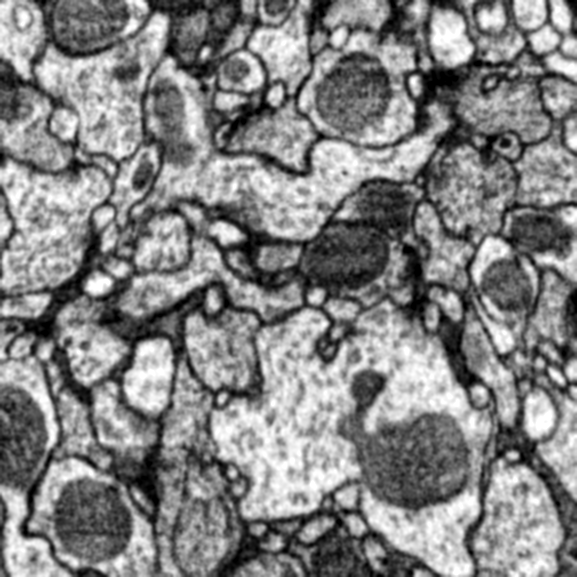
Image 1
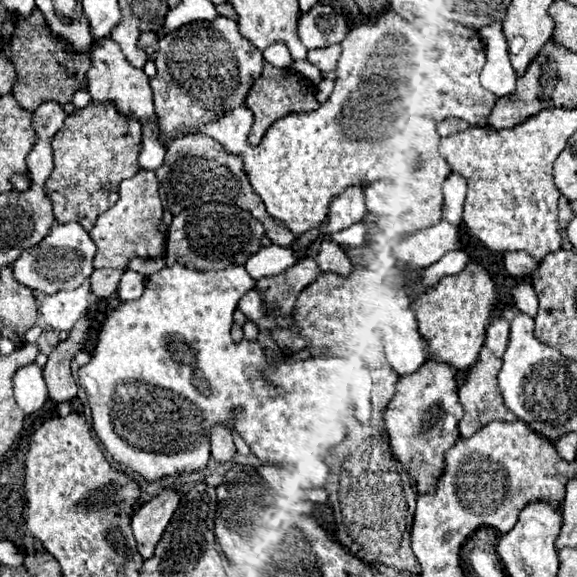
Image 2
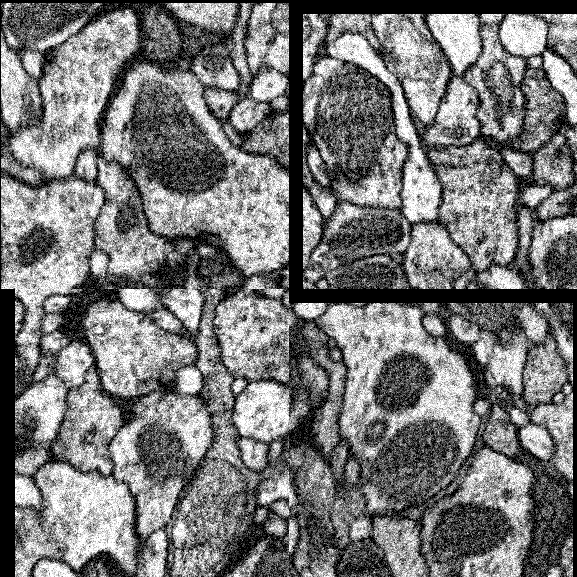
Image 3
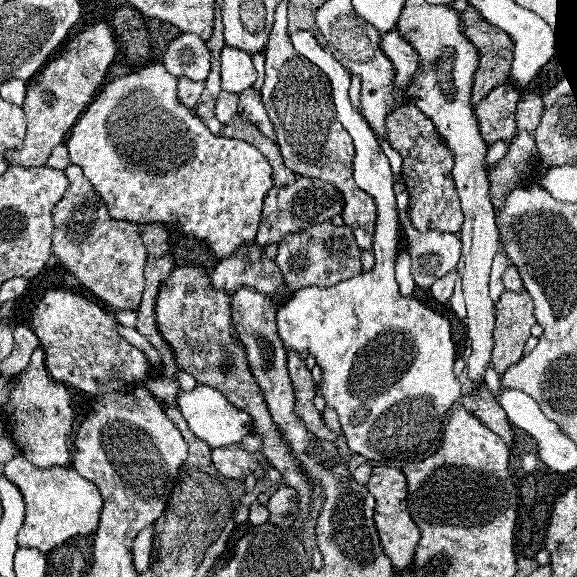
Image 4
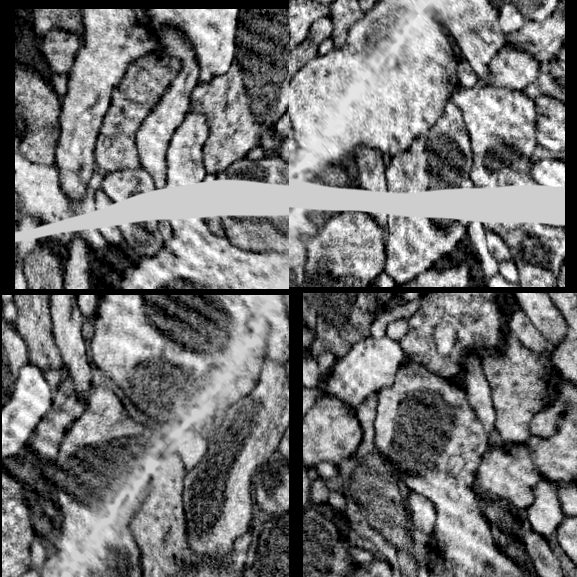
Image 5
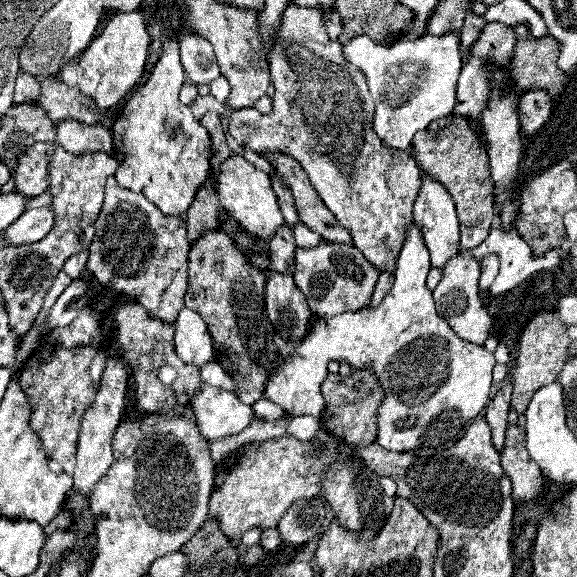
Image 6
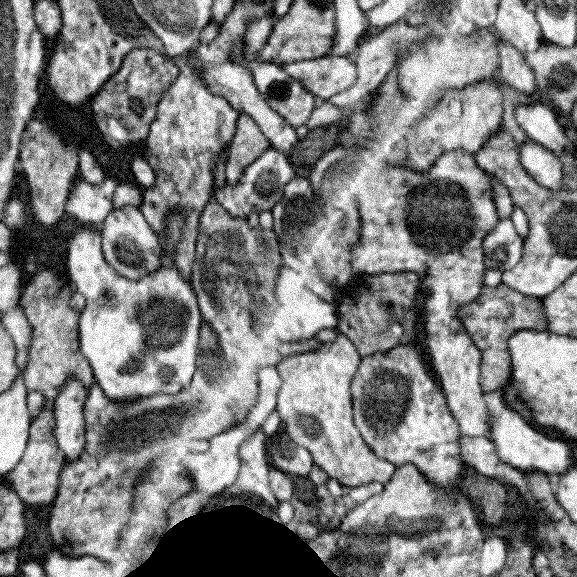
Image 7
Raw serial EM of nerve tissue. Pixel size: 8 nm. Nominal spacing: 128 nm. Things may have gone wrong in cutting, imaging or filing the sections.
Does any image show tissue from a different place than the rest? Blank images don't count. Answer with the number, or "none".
none

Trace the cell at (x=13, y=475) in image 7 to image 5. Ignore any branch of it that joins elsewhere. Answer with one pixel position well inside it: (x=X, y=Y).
(x=46, y=437)

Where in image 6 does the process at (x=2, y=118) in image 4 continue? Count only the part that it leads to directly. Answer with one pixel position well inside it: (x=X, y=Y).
(x=73, y=137)

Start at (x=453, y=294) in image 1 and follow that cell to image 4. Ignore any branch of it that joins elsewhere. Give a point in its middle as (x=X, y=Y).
(x=443, y=289)

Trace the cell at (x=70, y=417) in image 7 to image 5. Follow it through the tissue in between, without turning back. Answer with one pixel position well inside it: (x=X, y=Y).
(x=65, y=319)

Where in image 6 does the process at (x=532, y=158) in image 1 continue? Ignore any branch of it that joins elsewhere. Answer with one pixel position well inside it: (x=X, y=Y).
(x=535, y=106)

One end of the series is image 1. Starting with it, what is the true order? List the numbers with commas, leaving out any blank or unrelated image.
1, 2, 3, 4, 5, 6, 7

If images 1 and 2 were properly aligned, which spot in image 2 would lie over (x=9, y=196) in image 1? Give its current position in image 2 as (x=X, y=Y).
(x=557, y=149)

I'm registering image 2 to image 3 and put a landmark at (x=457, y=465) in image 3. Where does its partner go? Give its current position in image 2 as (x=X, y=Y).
(x=107, y=424)

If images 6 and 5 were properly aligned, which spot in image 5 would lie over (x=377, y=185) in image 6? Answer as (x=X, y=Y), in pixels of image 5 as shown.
(x=229, y=104)

